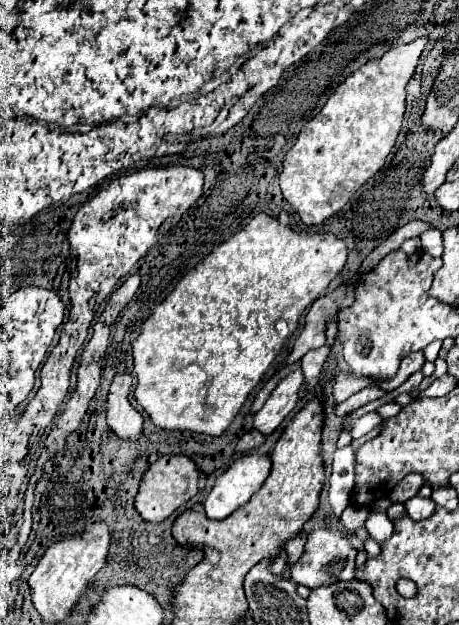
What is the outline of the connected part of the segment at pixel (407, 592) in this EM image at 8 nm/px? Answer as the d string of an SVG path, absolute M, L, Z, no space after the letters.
M409 579L398 580L396 589L402 596L407 598L415 596L417 592L416 584Z

